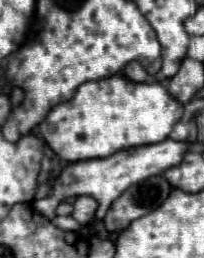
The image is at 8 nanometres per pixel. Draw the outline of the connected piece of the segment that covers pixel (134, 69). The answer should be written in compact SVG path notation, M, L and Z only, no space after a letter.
M129 63L129 65L125 67L125 77L131 79L131 81L137 81L137 83L145 83L145 81L149 81L147 71L145 71L139 63Z

